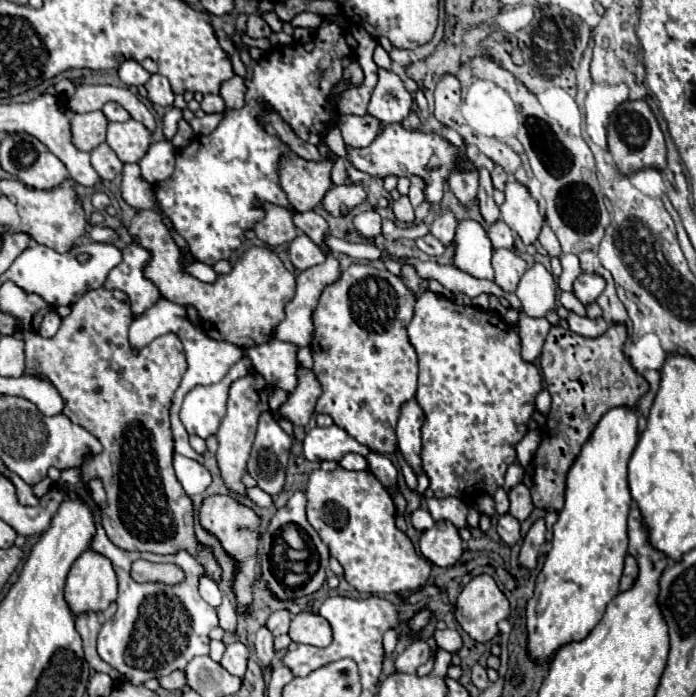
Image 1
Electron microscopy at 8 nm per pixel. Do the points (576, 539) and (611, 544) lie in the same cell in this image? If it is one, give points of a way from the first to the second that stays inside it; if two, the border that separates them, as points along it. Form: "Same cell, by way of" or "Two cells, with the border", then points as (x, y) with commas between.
Same cell, by way of (608, 532)

